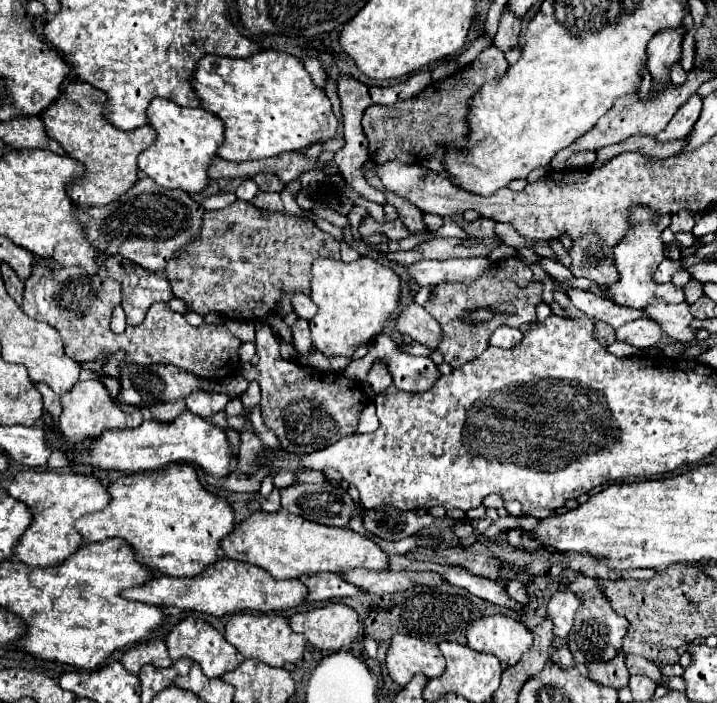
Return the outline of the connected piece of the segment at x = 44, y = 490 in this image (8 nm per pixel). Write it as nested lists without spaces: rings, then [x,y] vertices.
[[[23,470],[15,476],[7,492],[23,500],[33,512],[33,522],[21,536],[15,554],[25,564],[41,568],[53,568],[77,552],[83,546],[83,536],[77,532],[75,522],[87,512],[97,512],[111,502],[111,494],[99,478],[55,470]]]

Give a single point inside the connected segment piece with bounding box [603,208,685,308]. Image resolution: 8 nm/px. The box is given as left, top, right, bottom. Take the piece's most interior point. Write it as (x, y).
(636, 256)

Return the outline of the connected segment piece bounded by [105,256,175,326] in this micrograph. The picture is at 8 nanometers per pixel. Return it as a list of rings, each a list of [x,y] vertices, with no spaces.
[[[109,256],[105,260],[107,272],[121,284],[123,310],[127,324],[141,324],[151,304],[169,302],[175,298],[169,280],[163,272],[149,272],[141,266],[131,266],[123,256]]]

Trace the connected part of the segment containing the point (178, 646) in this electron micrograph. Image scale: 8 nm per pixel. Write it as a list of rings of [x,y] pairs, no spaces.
[[[185,618],[181,620],[171,634],[167,636],[167,648],[169,648],[169,658],[177,662],[179,658],[191,658],[193,662],[201,664],[203,672],[207,678],[221,678],[223,674],[231,672],[237,668],[239,658],[237,658],[237,648],[231,646],[223,634],[219,634],[211,624],[199,618]]]

